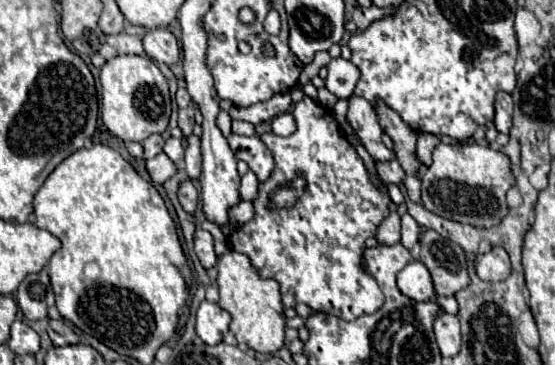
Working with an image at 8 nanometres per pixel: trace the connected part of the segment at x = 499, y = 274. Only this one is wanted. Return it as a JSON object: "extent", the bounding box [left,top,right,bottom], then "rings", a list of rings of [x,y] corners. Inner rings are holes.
{"extent":[476,247,510,281],"rings":[[[492,247],[486,255],[480,255],[476,261],[480,279],[484,281],[502,281],[510,275],[510,259],[504,247]]]}

